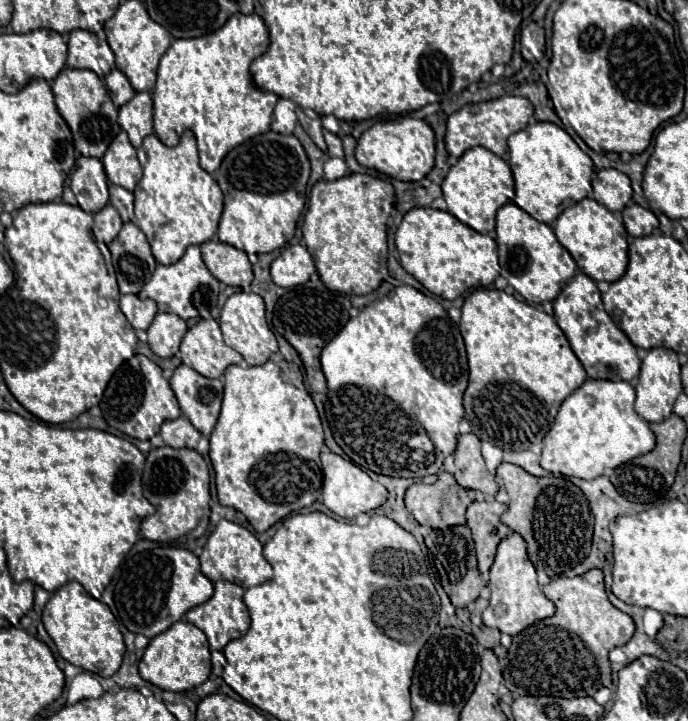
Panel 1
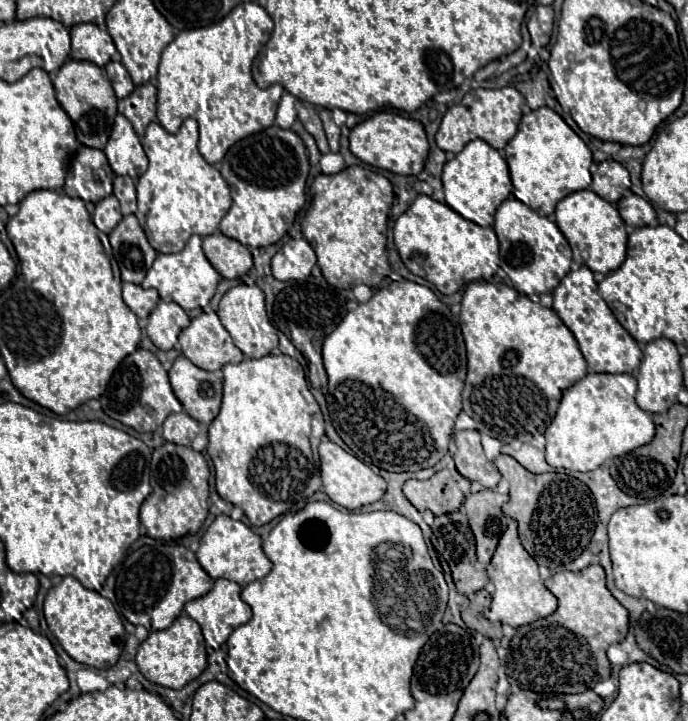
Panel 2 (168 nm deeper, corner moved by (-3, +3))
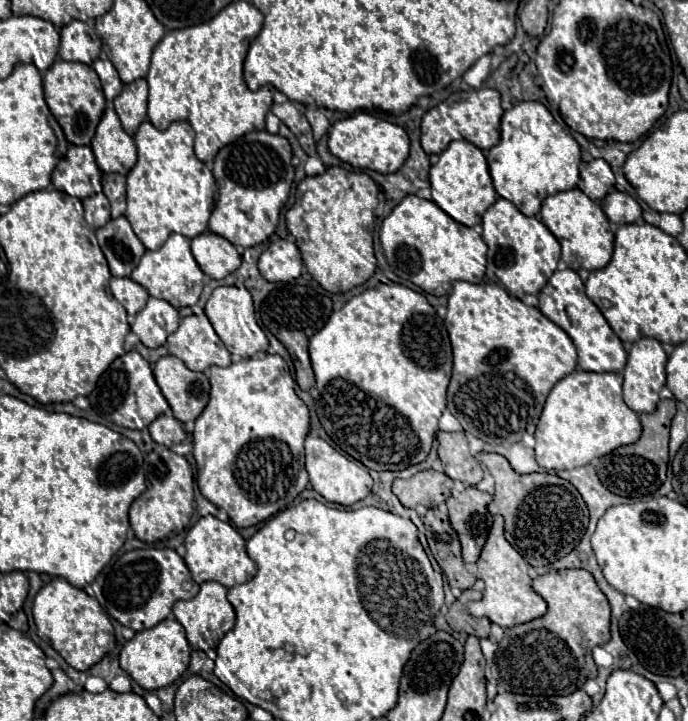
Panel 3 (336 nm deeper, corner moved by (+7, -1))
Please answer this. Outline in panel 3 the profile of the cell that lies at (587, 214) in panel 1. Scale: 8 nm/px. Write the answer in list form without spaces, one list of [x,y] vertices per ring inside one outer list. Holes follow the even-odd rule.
[[[571,189],[571,191],[563,191],[547,197],[541,207],[541,221],[561,243],[563,255],[567,255],[565,261],[569,261],[571,253],[577,253],[583,261],[581,269],[587,269],[587,271],[603,269],[611,261],[613,241],[615,241],[613,227],[605,217],[603,209],[595,201],[591,201],[581,189]]]

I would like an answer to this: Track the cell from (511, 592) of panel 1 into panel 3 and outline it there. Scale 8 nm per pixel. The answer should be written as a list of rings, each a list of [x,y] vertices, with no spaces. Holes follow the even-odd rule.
[[[497,515],[491,527],[491,533],[487,537],[487,543],[481,551],[481,557],[477,561],[479,567],[479,579],[485,581],[485,593],[483,599],[477,603],[467,603],[467,611],[473,617],[487,617],[491,623],[497,623],[499,627],[515,627],[527,621],[533,621],[547,611],[547,603],[543,597],[539,597],[531,587],[531,577],[527,575],[527,561],[507,543],[503,537],[503,517]]]

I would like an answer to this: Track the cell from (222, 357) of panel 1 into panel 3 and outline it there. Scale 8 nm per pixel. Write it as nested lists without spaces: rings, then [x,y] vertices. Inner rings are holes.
[[[205,315],[185,317],[179,329],[169,335],[167,349],[191,371],[205,371],[211,365],[231,365],[231,353],[225,349],[223,341],[217,337]]]

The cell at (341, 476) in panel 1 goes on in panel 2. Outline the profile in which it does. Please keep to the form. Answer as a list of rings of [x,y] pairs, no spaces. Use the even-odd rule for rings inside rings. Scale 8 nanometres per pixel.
[[[327,437],[321,439],[319,445],[319,459],[321,459],[321,481],[323,481],[323,491],[331,497],[331,501],[335,501],[337,505],[345,507],[345,509],[359,509],[363,505],[369,505],[373,501],[379,501],[385,491],[387,491],[387,483],[381,475],[373,473],[363,461],[359,461],[355,455],[347,453],[345,449],[341,449],[339,445],[335,445],[333,441],[329,441]]]

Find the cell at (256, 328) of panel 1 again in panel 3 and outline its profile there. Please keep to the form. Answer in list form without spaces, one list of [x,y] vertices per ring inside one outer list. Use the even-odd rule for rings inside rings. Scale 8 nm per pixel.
[[[235,285],[233,287],[217,287],[205,305],[205,313],[207,313],[215,333],[221,337],[221,341],[225,343],[225,347],[231,355],[239,355],[239,357],[247,359],[259,351],[269,349],[269,341],[255,319],[251,293],[245,287],[235,287]]]

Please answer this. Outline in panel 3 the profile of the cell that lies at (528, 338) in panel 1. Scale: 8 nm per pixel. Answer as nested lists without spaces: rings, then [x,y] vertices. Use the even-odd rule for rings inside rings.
[[[467,281],[453,283],[445,327],[453,347],[453,377],[447,389],[447,409],[459,419],[463,431],[491,445],[521,441],[523,433],[533,435],[547,393],[559,379],[577,369],[577,351],[569,335],[549,321],[537,307],[529,307],[507,295],[499,285],[475,285]]]

